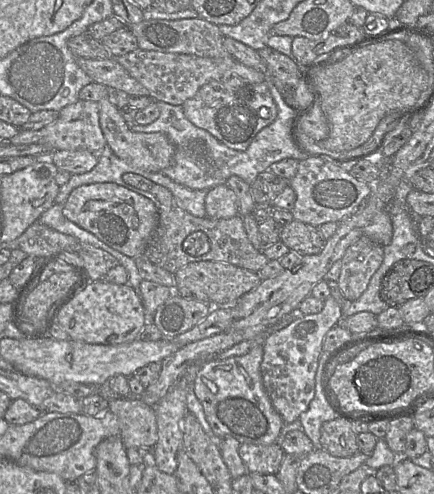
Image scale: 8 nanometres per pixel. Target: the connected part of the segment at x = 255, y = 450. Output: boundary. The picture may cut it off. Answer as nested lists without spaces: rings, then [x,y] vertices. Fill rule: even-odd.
[[[241,443],[239,455],[248,473],[276,475],[285,453],[279,443],[269,445]]]

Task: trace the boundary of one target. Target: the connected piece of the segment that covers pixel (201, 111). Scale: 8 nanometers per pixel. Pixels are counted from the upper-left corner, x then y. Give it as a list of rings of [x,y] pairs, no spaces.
[[[241,77],[211,80],[182,106],[190,122],[238,151],[245,151],[256,134],[277,117],[277,106],[266,83],[253,83]]]

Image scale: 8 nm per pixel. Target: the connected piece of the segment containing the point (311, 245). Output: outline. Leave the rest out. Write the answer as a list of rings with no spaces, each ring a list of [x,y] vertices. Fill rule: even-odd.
[[[296,219],[282,225],[280,241],[302,255],[318,254],[325,244],[317,227]]]

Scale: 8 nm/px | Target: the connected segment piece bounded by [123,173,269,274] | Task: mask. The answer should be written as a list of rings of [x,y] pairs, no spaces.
[[[126,173],[123,179],[152,193],[159,201],[158,225],[144,252],[152,263],[172,274],[189,263],[199,261],[230,263],[253,272],[258,272],[267,264],[269,259],[249,241],[242,216],[221,219],[193,216],[177,205],[175,197],[167,188],[141,176],[137,173]]]

